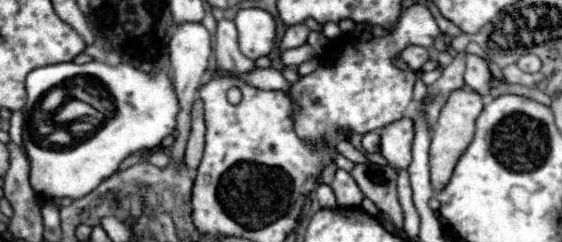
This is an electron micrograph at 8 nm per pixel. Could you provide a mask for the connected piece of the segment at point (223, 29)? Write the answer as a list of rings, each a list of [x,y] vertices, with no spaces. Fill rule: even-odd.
[[[219,21],[217,23],[217,35],[215,35],[215,57],[217,57],[217,69],[227,71],[227,73],[249,73],[257,65],[255,61],[247,59],[237,45],[237,29],[233,21]]]

